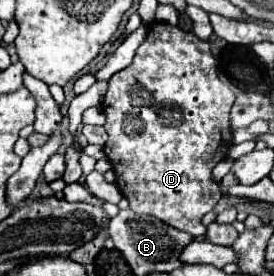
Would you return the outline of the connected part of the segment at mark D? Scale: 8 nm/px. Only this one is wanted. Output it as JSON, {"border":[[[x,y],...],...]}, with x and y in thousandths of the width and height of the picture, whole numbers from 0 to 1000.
{"border":[[[599,76],[555,83],[526,156],[496,178],[489,221],[394,286],[394,322],[372,366],[372,402],[387,417],[380,467],[394,482],[380,554],[416,598],[423,670],[474,728],[489,772],[555,779],[701,859],[737,859],[752,844],[737,786],[774,764],[810,714],[796,663],[774,649],[774,612],[847,533],[847,373],[854,337],[796,286],[766,163],[723,141],[701,112],[672,120],[672,105]]]}

